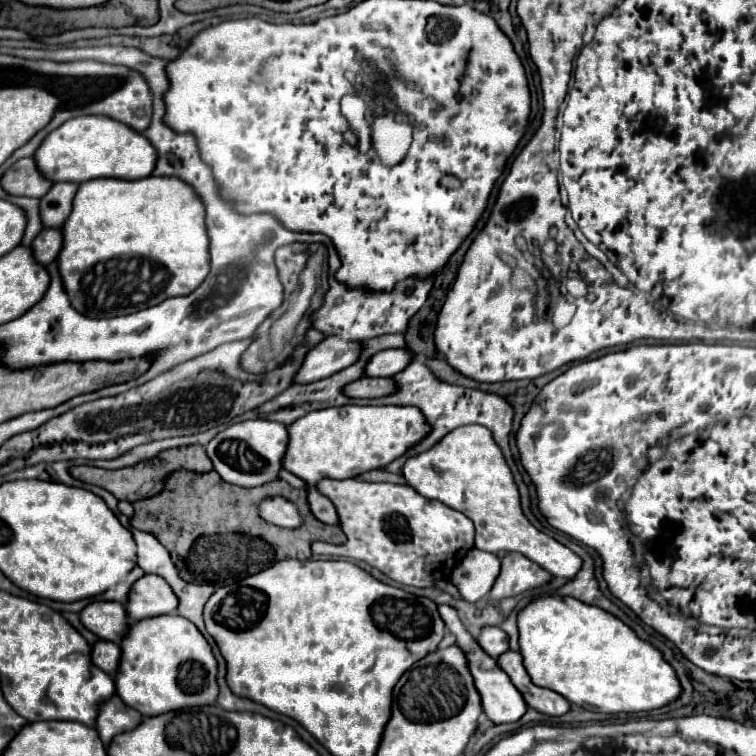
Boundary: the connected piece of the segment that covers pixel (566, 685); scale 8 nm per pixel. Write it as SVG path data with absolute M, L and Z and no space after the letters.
M545 596L521 610L517 624L523 664L531 680L543 688L555 690L571 704L605 714L633 714L663 708L681 696L677 672L665 662L663 654L651 642L641 640L623 620L597 606L583 604L571 596Z

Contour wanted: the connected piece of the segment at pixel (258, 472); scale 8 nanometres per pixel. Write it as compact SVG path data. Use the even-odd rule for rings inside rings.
M257 418L257 420L243 420L231 424L223 432L219 432L207 444L205 450L213 460L215 470L225 482L241 488L255 488L279 480L279 472L283 470L283 456L287 452L287 440L289 440L287 426Z

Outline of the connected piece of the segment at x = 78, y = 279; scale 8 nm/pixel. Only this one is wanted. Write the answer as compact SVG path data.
M147 176L141 180L119 180L119 178L95 178L91 182L83 182L75 194L73 210L63 224L63 252L59 252L59 270L63 276L63 284L67 294L71 296L71 304L85 316L93 318L113 318L123 314L133 314L143 308L155 306L163 302L167 296L187 296L191 290L195 290L209 272L211 258L209 258L209 236L207 236L207 224L205 224L205 212L203 212L203 200L191 192L189 184L183 184L183 180L175 180L169 176Z

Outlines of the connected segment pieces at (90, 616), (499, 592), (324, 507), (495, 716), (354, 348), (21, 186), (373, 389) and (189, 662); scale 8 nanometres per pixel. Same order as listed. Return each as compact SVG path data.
M91 602L79 616L83 626L101 640L119 642L127 630L127 610L119 602Z
M509 552L501 560L501 572L495 580L493 590L487 594L489 600L513 598L525 590L533 590L551 582L553 576L543 570L539 564L531 562L519 552Z
M307 493L307 499L309 506L311 506L311 512L315 514L317 520L321 520L325 524L341 526L339 524L339 518L337 518L336 509L327 497L318 497L318 495L310 495L310 493Z
M441 604L441 606L439 606L439 614L441 614L443 622L447 624L447 628L457 636L457 646L465 652L465 656L467 656L467 660L469 660L469 670L471 670L471 674L473 674L473 678L475 678L475 686L477 686L477 690L479 690L479 694L481 694L483 710L485 710L485 714L489 716L489 720L495 722L495 724L517 722L517 720L527 712L527 704L525 704L523 696L519 696L519 690L511 684L509 676L499 668L499 664L497 664L495 658L483 654L479 642L471 636L471 632L467 632L465 624L461 624L461 618L459 618L459 614L455 612L455 608L451 608L449 604Z
M327 336L321 344L307 352L303 366L295 376L295 384L307 384L327 378L353 364L359 358L359 352L363 352L361 342L345 340L339 336Z
M23 158L23 160L15 162L3 174L1 184L9 194L31 196L31 198L43 198L49 192L49 188L53 186L53 182L47 180L43 176L43 172L39 172L35 158Z
M363 376L361 380L349 384L345 388L345 392L351 398L383 398L383 396L393 394L397 388L399 386L395 384L393 378L369 378L369 376Z
M167 614L135 622L123 638L121 650L121 664L115 676L117 696L143 716L215 704L219 696L217 660L203 634L187 618Z

